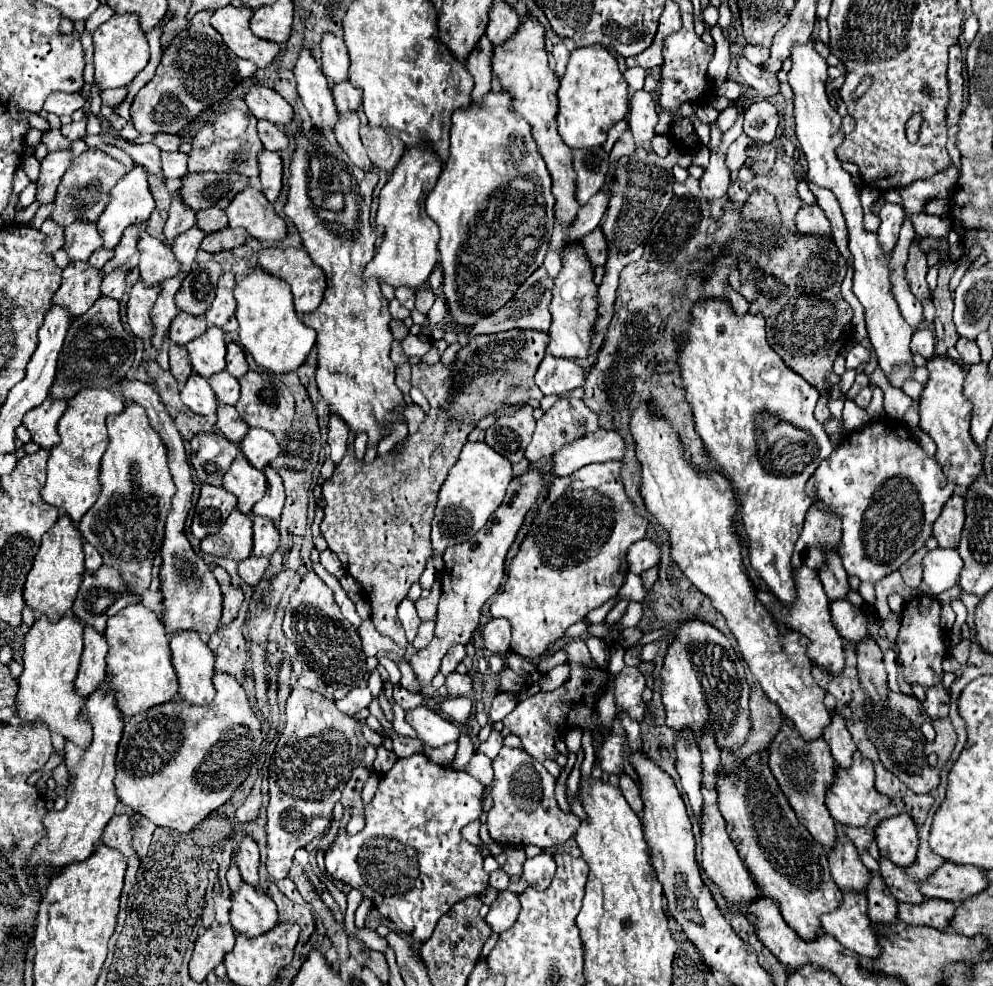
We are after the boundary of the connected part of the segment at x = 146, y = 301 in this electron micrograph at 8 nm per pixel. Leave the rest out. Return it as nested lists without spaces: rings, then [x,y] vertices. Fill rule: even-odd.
[[[136,282],[128,292],[128,306],[126,306],[128,326],[130,326],[132,334],[136,334],[144,342],[144,348],[152,348],[152,344],[150,344],[150,336],[152,336],[150,310],[152,310],[158,294],[160,294],[160,284],[148,288],[142,282]]]

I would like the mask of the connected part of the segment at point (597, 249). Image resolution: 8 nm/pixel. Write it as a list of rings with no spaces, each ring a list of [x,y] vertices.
[[[596,228],[592,234],[582,238],[582,248],[586,250],[586,256],[592,266],[602,266],[606,262],[606,238],[600,234],[600,228]]]

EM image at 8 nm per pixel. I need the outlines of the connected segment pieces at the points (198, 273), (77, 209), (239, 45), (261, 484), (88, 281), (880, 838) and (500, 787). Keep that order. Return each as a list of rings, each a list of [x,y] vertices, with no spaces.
[[[196,262],[192,266],[190,274],[184,278],[178,294],[176,294],[176,304],[182,312],[202,316],[208,306],[212,304],[216,282],[222,274],[222,268],[218,262]]]
[[[86,150],[84,154],[80,154],[72,166],[66,170],[66,174],[62,176],[58,190],[56,190],[56,198],[54,198],[54,210],[50,214],[50,218],[58,224],[58,226],[70,226],[76,220],[84,220],[84,222],[96,222],[98,216],[104,212],[106,204],[108,204],[108,194],[110,190],[116,186],[116,182],[126,174],[126,168],[110,158],[108,154],[104,154],[102,150]]]
[[[224,6],[214,10],[210,24],[214,30],[220,32],[226,46],[240,58],[254,62],[258,68],[266,68],[274,56],[280,52],[280,46],[274,42],[264,42],[256,38],[250,30],[250,16],[252,10]]]
[[[246,458],[234,460],[228,472],[222,478],[222,488],[232,492],[238,498],[238,510],[248,514],[252,506],[264,496],[266,478],[262,470],[250,466]]]
[[[70,262],[62,272],[62,284],[52,304],[66,308],[68,316],[74,320],[100,298],[100,282],[100,272],[88,266],[88,262]]]
[[[898,814],[882,820],[874,828],[874,838],[880,848],[880,856],[906,868],[914,862],[918,850],[918,836],[914,820],[908,814]]]
[[[502,746],[500,754],[494,758],[494,782],[490,786],[490,796],[494,800],[488,812],[488,832],[492,840],[502,846],[528,846],[534,844],[542,850],[554,850],[562,846],[580,826],[580,820],[574,814],[562,812],[554,788],[556,778],[538,762],[538,788],[536,788],[536,760],[524,750],[514,750]]]

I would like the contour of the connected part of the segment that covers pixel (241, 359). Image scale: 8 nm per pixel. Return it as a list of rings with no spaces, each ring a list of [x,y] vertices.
[[[230,342],[226,346],[226,370],[234,376],[240,378],[248,372],[248,362],[246,362],[246,354],[244,348],[238,346],[236,342]]]

